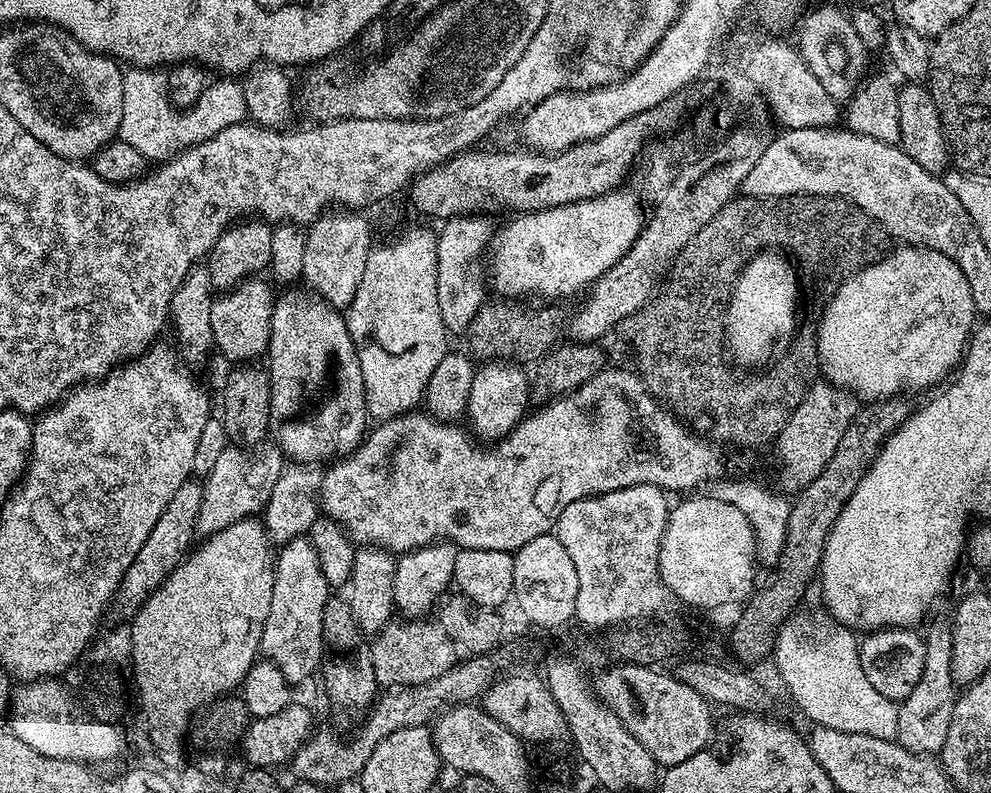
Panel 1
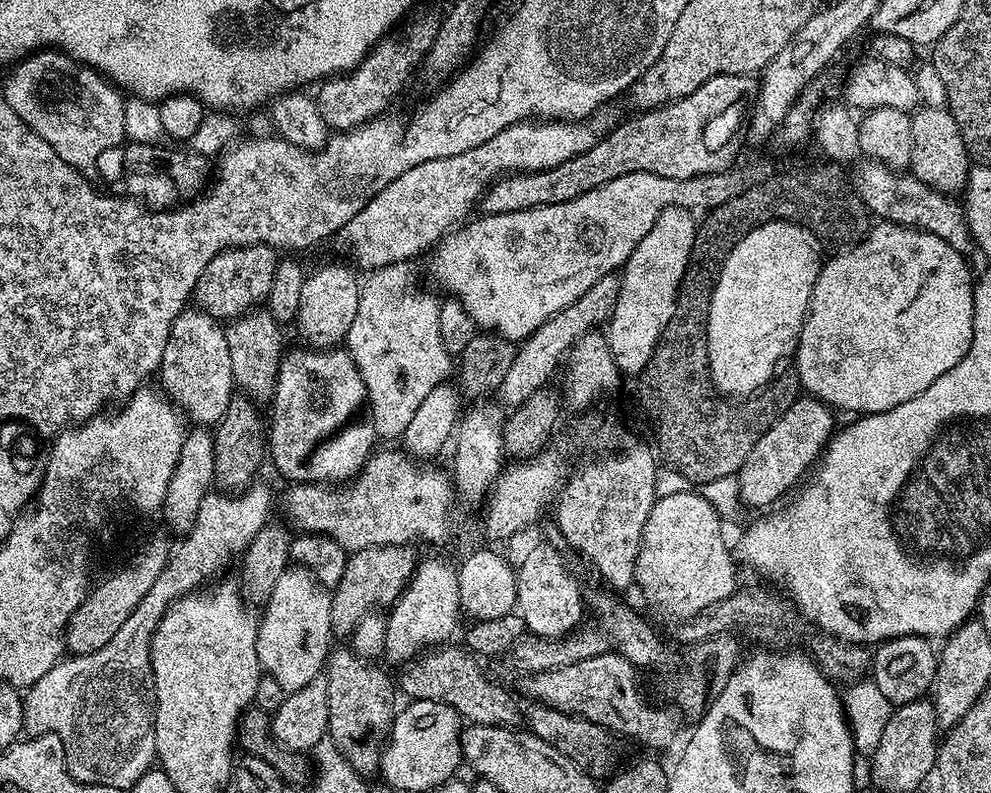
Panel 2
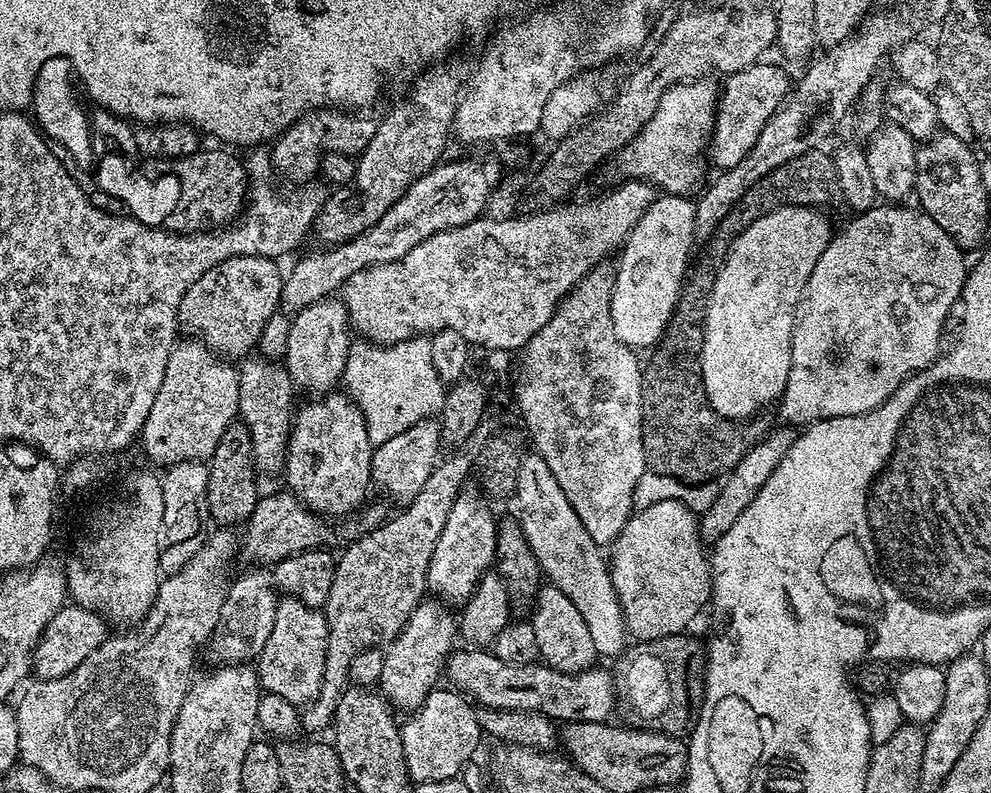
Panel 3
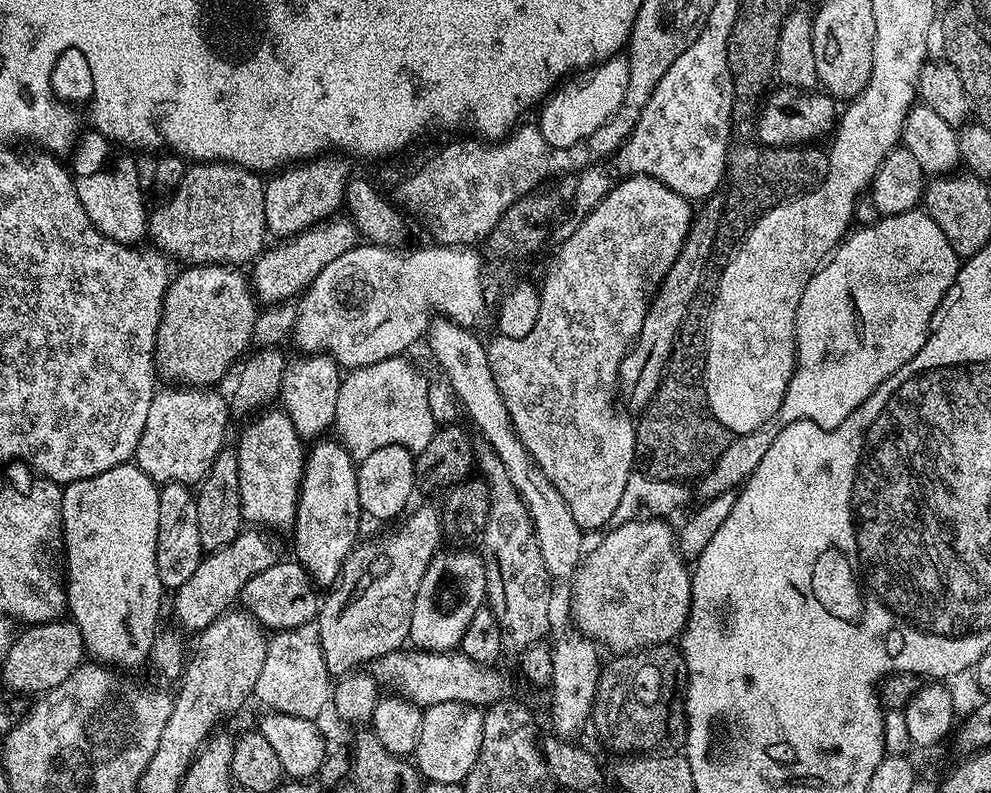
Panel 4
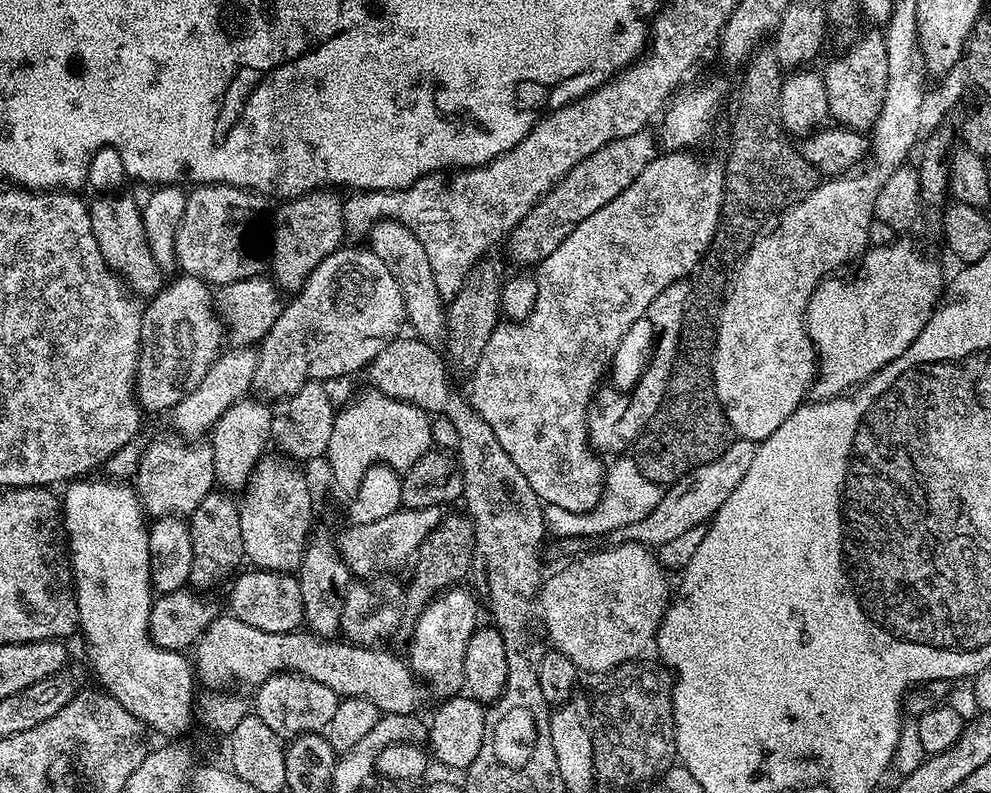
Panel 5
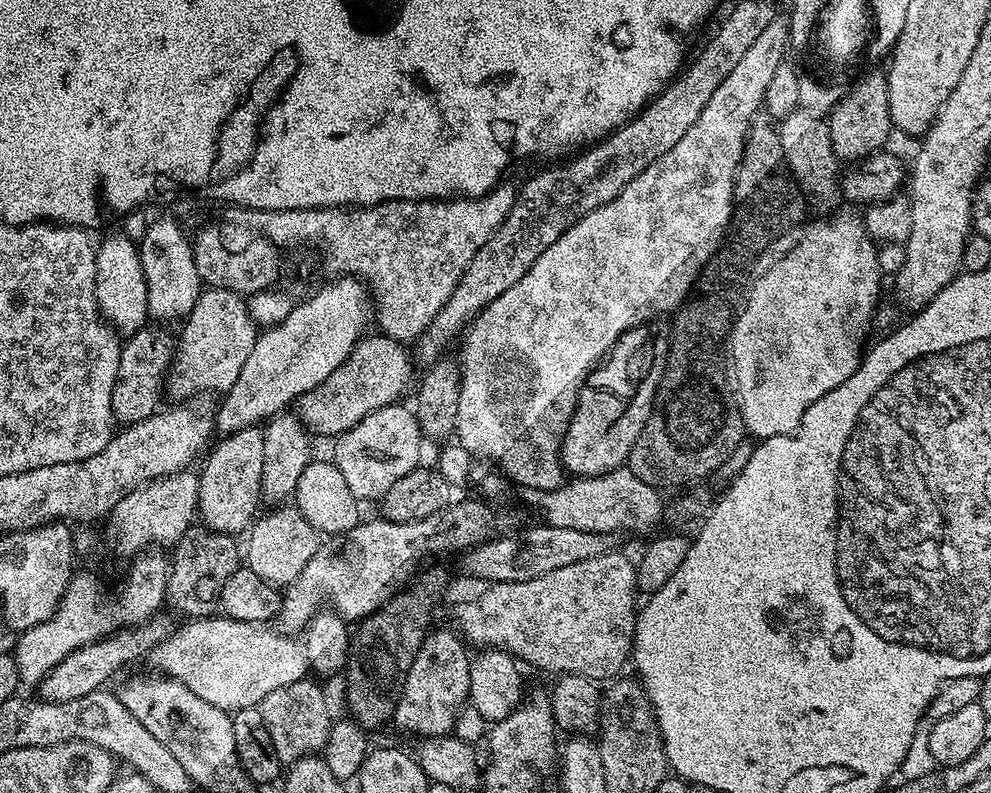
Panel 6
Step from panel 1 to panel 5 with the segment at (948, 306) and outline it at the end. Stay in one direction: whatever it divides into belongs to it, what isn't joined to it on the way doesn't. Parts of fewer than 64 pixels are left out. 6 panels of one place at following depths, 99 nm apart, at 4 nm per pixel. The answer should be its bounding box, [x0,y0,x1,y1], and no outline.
[606,238,946,550]

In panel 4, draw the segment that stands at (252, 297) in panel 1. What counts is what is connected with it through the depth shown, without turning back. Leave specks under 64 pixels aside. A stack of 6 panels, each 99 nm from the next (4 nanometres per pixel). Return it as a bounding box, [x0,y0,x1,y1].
[235,406,305,530]

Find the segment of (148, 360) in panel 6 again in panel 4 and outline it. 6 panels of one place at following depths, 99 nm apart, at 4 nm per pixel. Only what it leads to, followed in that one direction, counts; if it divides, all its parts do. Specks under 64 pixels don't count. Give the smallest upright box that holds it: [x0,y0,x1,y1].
[156,264,258,386]

